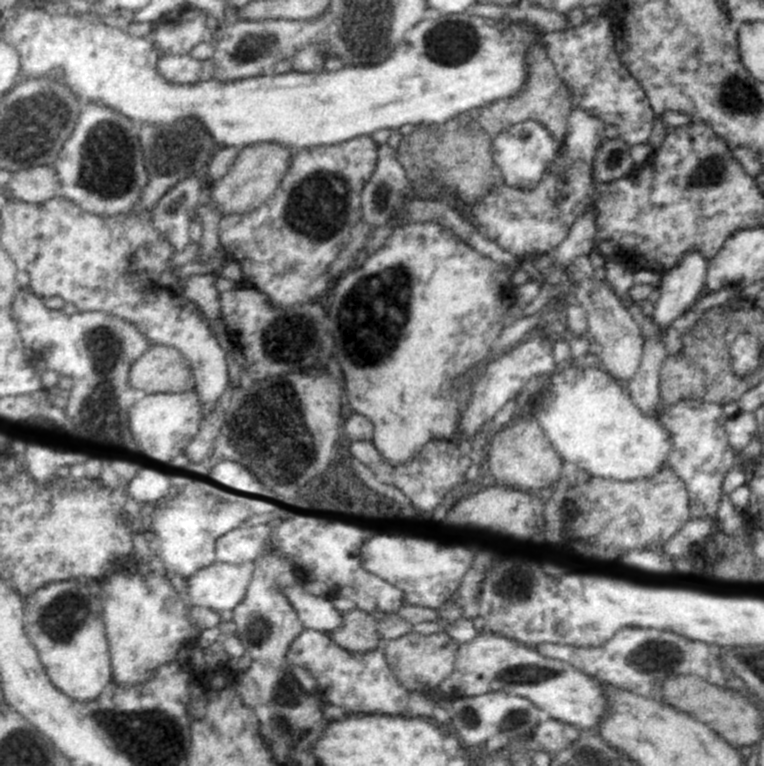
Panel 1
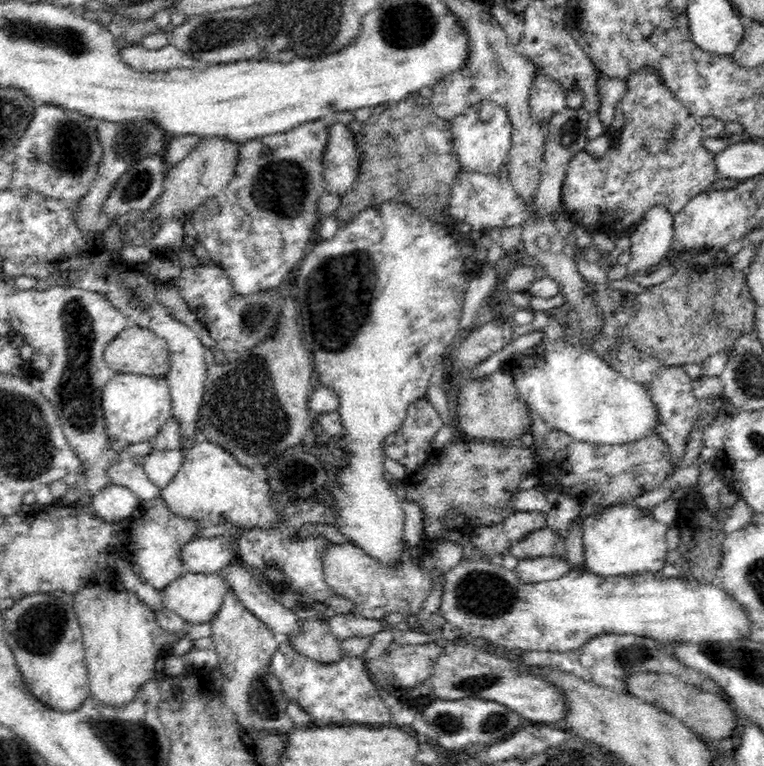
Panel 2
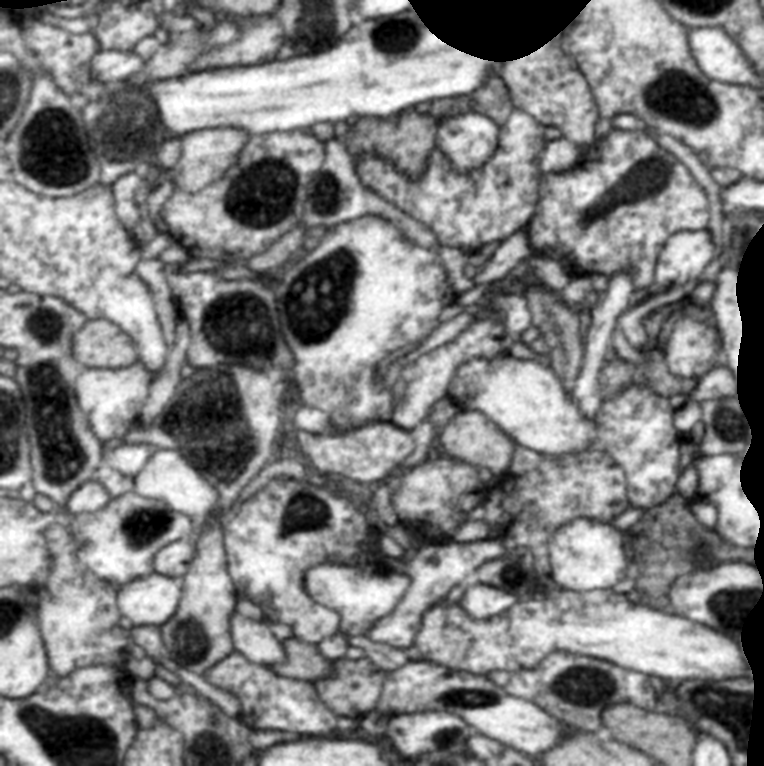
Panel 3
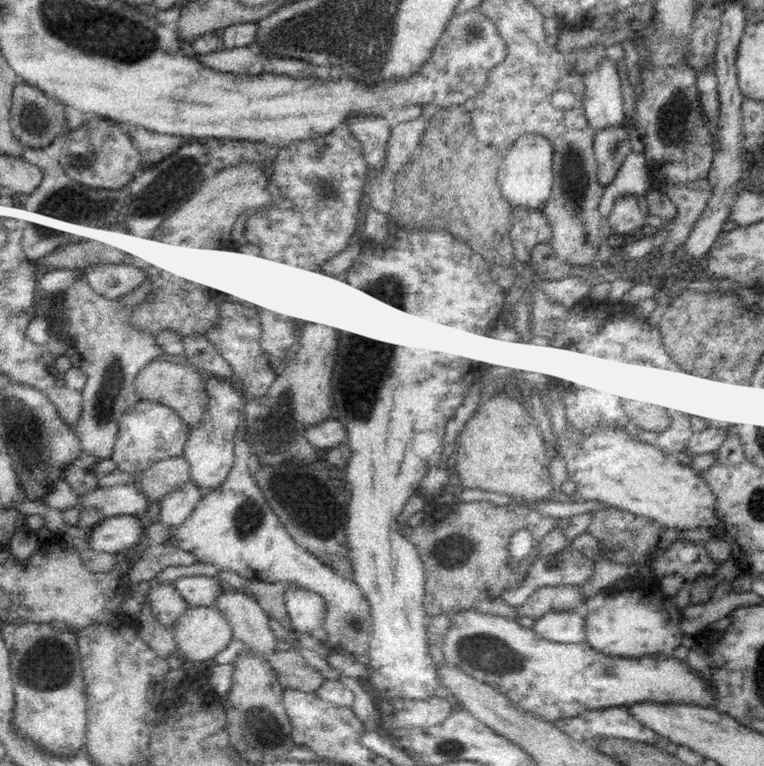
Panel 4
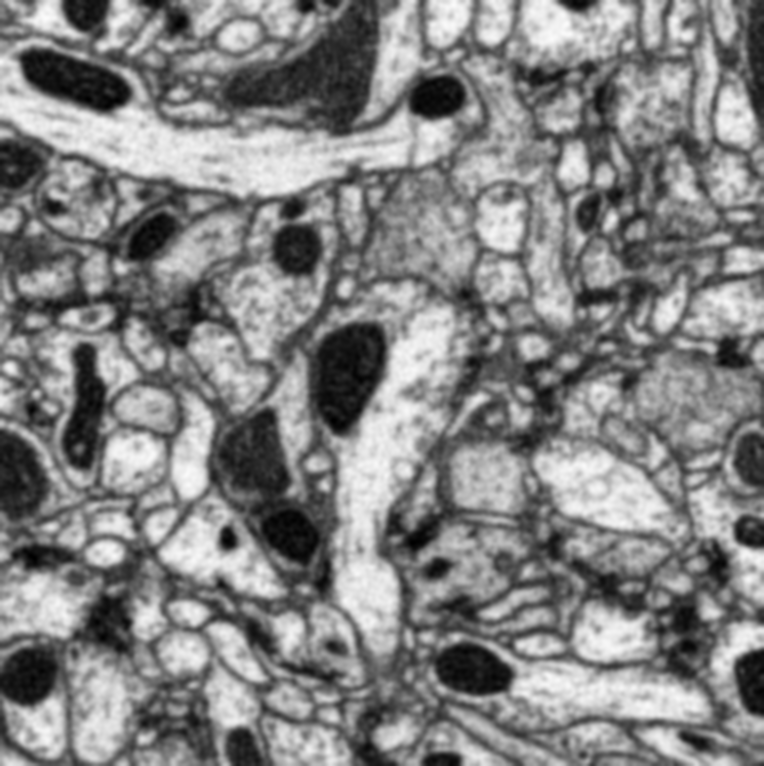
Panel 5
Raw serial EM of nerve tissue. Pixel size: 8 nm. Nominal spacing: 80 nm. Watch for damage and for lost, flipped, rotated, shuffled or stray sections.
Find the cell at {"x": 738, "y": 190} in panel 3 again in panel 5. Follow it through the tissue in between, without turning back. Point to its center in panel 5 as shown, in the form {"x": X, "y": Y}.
{"x": 741, "y": 260}

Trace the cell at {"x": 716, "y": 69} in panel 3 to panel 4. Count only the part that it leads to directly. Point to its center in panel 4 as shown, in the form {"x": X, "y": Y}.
{"x": 759, "y": 70}

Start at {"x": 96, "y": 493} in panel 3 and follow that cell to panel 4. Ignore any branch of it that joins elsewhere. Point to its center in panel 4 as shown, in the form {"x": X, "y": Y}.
{"x": 117, "y": 535}

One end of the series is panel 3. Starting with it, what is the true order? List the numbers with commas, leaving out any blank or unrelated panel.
3, 1, 2, 5, 4

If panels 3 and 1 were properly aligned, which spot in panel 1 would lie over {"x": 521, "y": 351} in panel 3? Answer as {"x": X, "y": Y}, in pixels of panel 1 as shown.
{"x": 579, "y": 359}

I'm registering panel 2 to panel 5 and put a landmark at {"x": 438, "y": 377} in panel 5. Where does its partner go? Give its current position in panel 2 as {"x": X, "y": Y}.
{"x": 429, "y": 306}

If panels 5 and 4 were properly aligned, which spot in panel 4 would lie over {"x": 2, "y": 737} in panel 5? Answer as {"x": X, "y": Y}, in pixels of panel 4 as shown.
{"x": 20, "y": 721}

